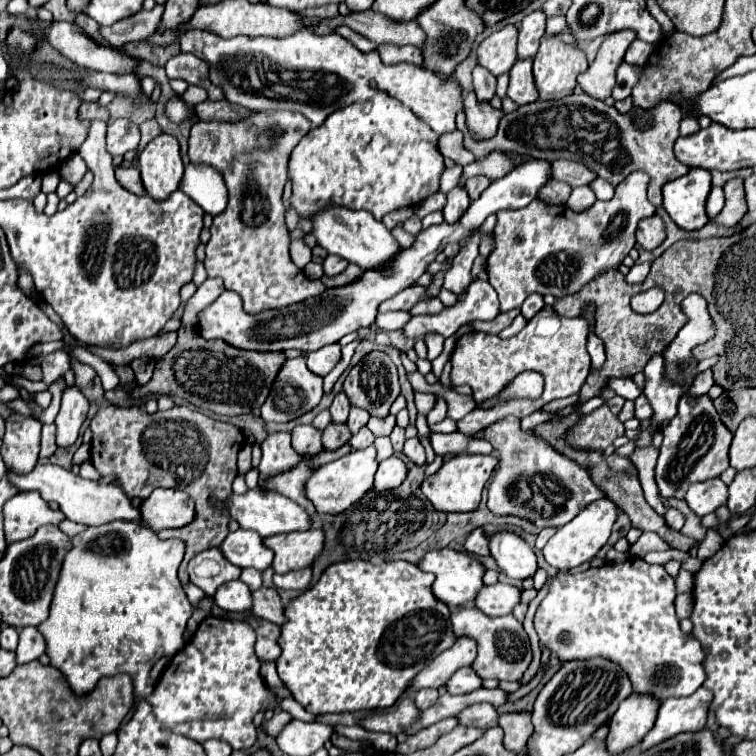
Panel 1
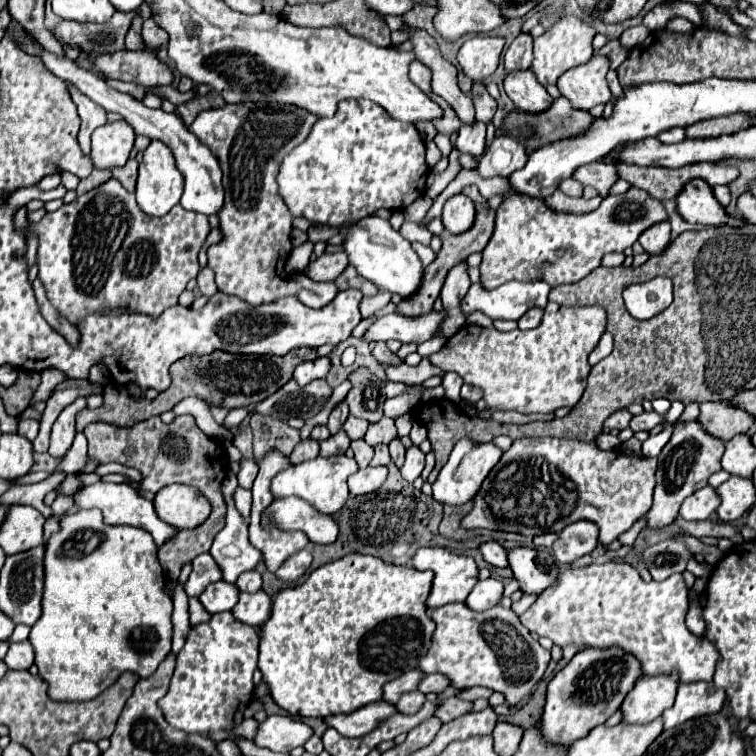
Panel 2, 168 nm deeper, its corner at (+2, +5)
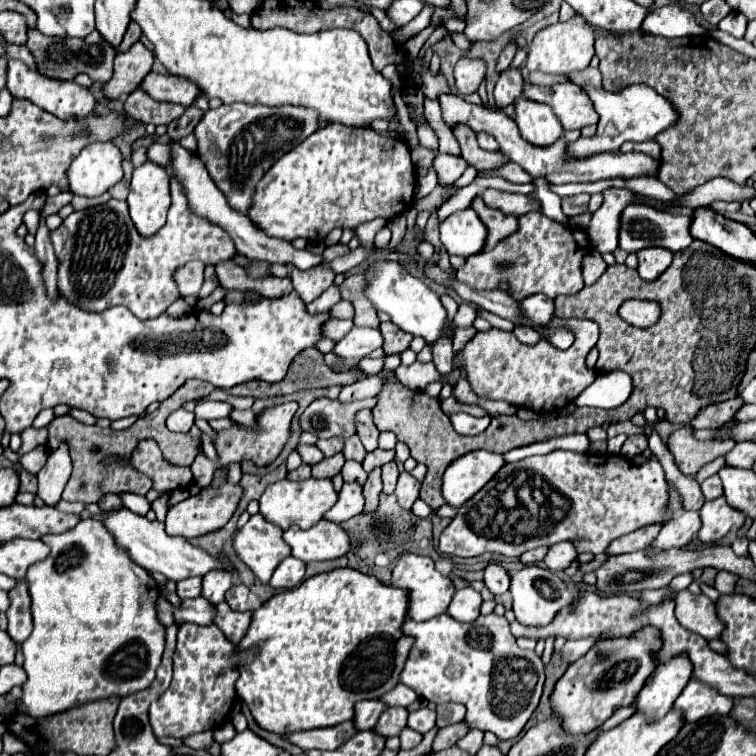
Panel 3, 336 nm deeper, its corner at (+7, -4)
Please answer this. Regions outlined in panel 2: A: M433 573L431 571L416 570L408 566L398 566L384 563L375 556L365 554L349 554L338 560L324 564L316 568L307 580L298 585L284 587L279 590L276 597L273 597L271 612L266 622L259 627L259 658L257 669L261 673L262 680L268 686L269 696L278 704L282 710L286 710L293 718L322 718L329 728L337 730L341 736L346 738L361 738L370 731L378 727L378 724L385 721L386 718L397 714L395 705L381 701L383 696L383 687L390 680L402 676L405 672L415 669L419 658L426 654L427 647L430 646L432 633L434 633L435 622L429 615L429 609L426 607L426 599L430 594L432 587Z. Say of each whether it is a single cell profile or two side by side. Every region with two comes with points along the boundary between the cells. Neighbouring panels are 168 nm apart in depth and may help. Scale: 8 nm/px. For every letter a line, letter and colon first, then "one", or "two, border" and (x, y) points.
A: two, border (380, 701), (372, 701), (349, 713), (330, 714), (323, 718)

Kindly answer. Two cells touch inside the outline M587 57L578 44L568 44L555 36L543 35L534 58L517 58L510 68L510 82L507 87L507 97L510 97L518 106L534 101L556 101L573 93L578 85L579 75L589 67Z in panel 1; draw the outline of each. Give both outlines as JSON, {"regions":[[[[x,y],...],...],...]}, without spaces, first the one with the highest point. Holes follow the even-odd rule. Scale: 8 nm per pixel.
{"regions":[[[[543,35],[533,58],[533,79],[537,89],[537,101],[556,101],[573,93],[579,75],[589,67],[587,57],[578,44],[568,44],[555,36]]],[[[517,58],[509,72],[510,82],[507,97],[518,106],[537,100],[537,89],[533,79],[533,58]]]]}

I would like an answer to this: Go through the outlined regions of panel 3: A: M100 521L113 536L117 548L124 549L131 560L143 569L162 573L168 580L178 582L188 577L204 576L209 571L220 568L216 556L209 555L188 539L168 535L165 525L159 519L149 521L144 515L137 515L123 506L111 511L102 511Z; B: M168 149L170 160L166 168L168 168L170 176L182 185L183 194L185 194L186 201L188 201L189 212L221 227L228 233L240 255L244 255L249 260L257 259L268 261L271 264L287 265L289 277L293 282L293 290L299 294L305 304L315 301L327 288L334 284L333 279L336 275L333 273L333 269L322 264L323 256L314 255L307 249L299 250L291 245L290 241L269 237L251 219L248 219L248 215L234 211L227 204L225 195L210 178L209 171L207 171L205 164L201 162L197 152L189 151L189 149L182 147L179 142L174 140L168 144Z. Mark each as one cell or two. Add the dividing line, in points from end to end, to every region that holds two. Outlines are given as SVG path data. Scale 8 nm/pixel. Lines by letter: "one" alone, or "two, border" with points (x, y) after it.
A: one
B: two, border (321, 264), (311, 266), (308, 269), (299, 269), (291, 264), (287, 265)

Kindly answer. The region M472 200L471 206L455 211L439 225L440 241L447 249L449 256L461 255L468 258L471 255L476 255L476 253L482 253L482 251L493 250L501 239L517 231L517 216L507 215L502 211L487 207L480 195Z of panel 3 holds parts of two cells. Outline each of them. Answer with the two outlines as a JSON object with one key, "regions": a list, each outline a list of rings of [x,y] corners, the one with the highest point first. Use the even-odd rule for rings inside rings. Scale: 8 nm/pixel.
{"regions":[[[[480,195],[471,201],[471,209],[477,213],[479,219],[487,228],[487,236],[482,251],[493,250],[500,243],[501,239],[512,235],[518,228],[518,218],[514,215],[507,215],[502,211],[487,207]]],[[[471,206],[450,214],[440,223],[439,229],[440,241],[449,256],[461,255],[468,258],[476,253],[482,253],[487,228]]]]}

